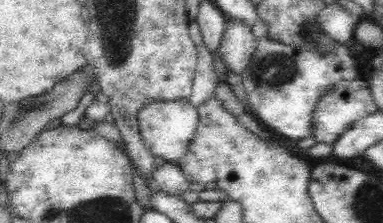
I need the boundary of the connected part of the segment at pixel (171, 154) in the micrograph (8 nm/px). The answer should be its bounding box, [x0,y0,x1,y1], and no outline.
[138,98,198,165]

